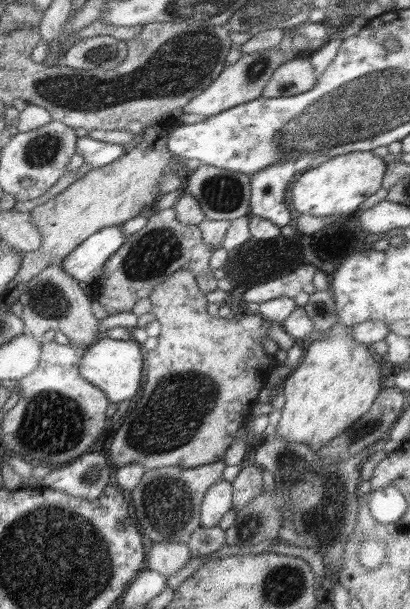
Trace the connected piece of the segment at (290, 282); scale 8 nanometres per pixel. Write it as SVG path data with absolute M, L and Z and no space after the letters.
M300 265L280 279L250 287L248 291L244 291L244 301L262 303L270 299L288 297L293 299L296 306L304 307L310 295L315 292L312 276L316 271L318 270L312 265Z

